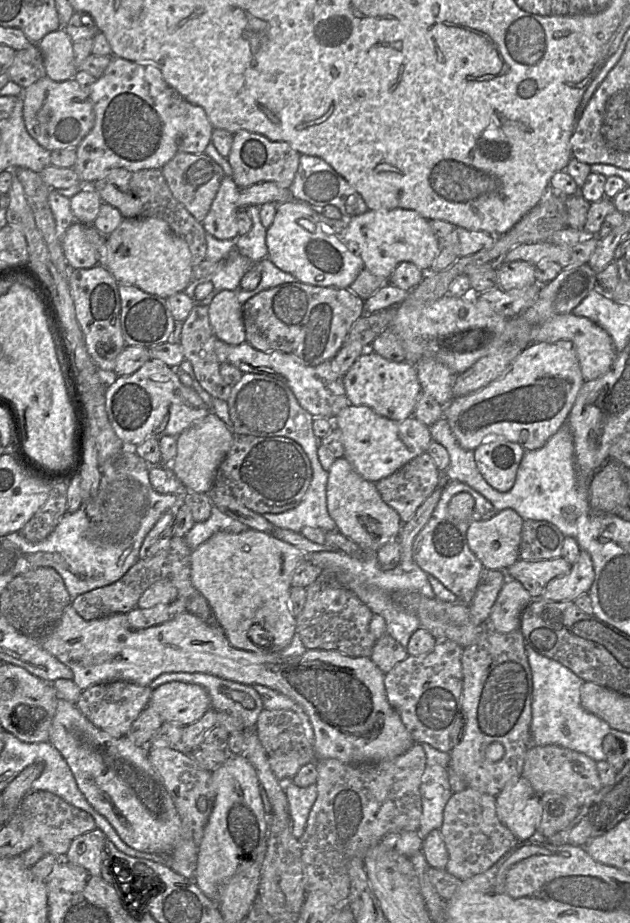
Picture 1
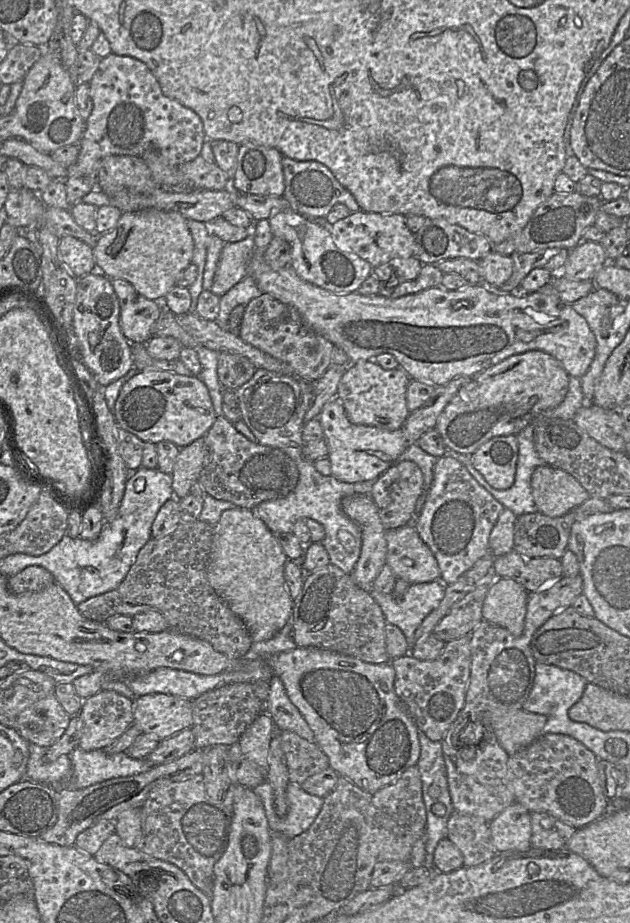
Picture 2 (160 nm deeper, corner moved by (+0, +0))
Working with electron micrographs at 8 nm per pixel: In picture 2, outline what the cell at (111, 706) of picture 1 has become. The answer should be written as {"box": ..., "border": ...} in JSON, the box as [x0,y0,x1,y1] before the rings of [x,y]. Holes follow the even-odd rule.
{"box":[79,689,134,751],"border":[[[108,689],[83,699],[79,746],[85,751],[103,749],[121,736],[134,723],[133,700]]]}

